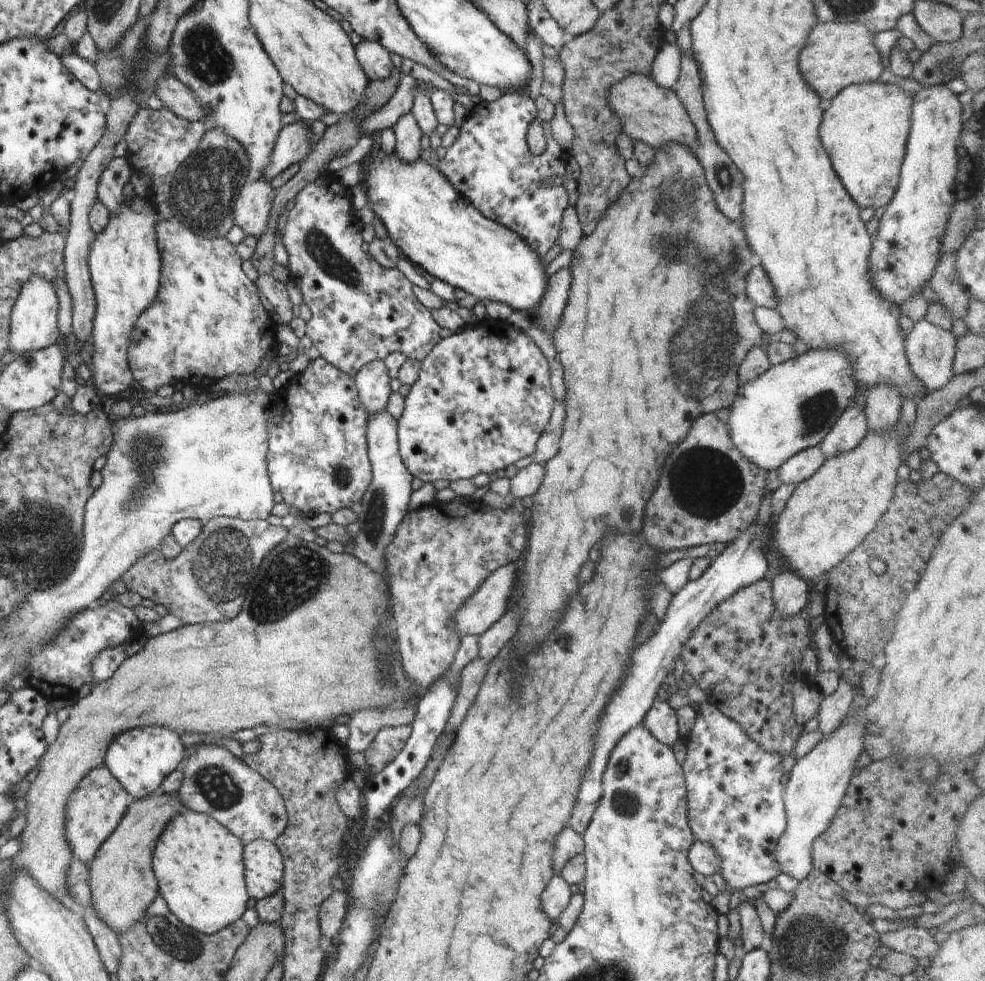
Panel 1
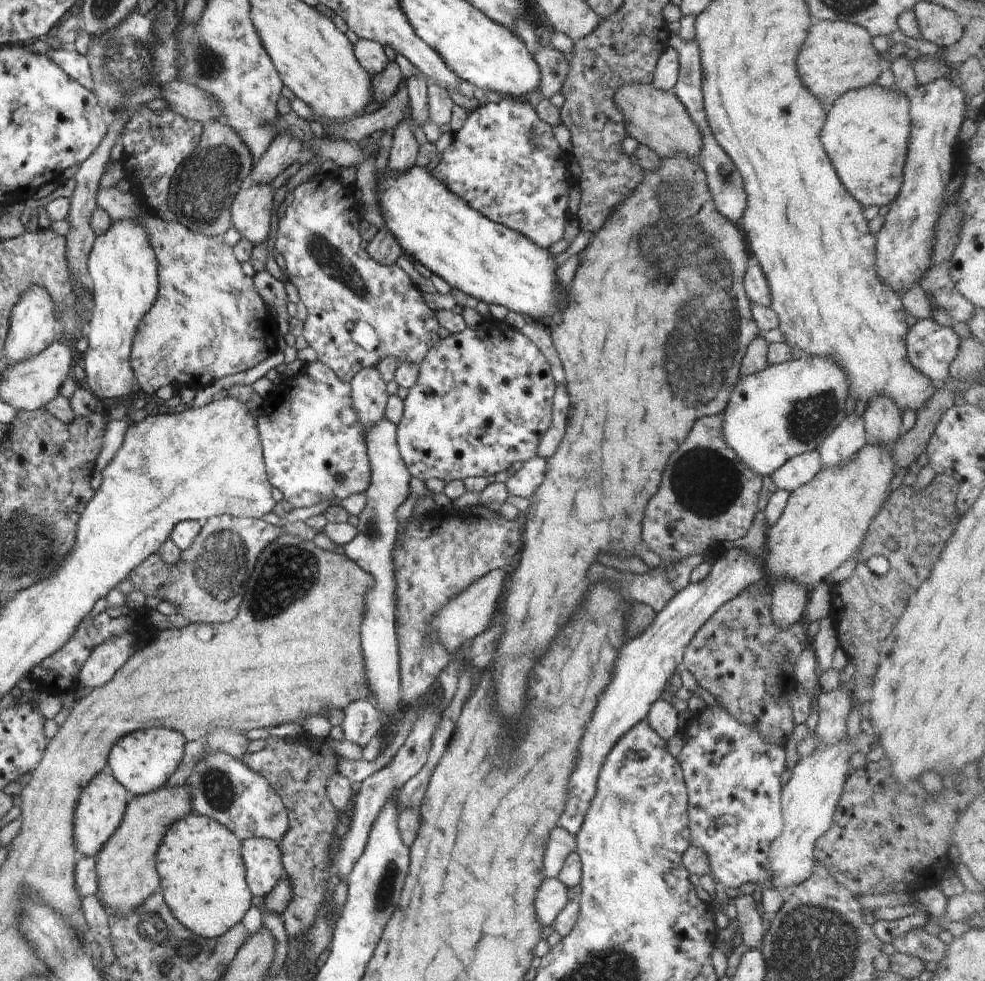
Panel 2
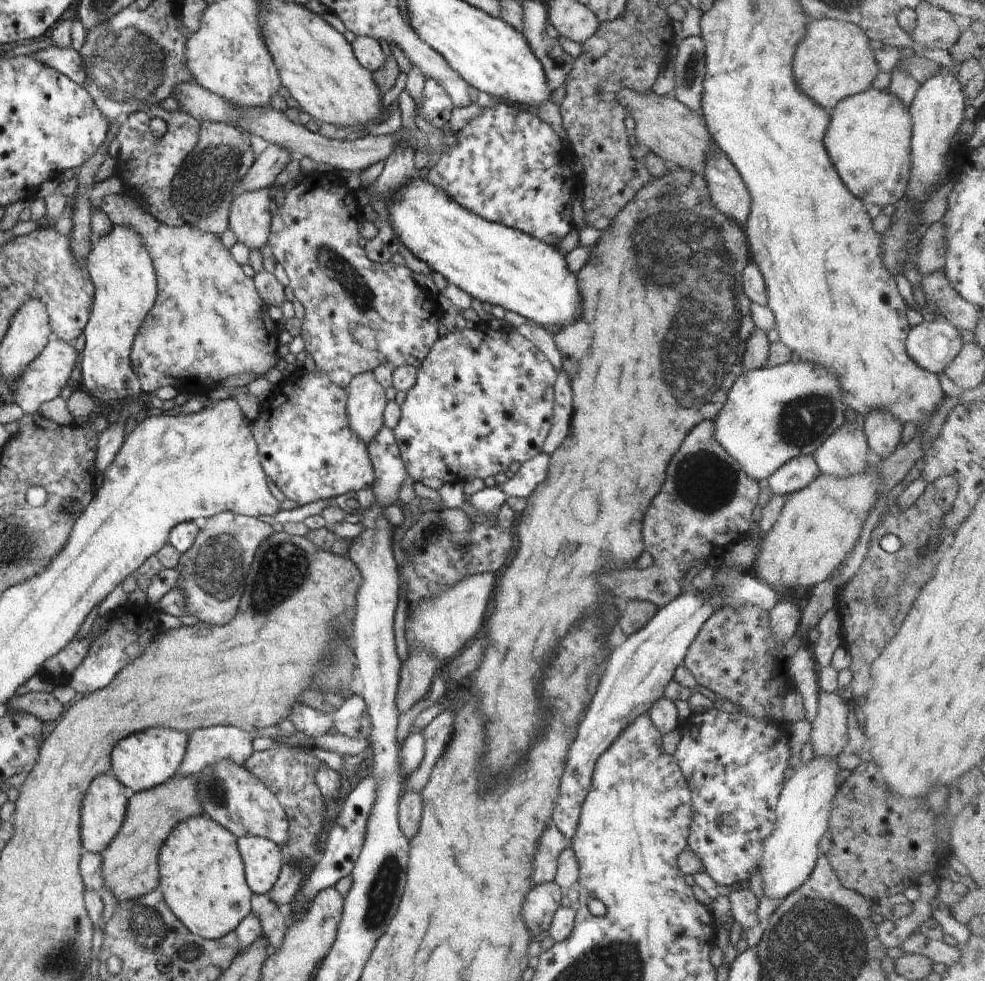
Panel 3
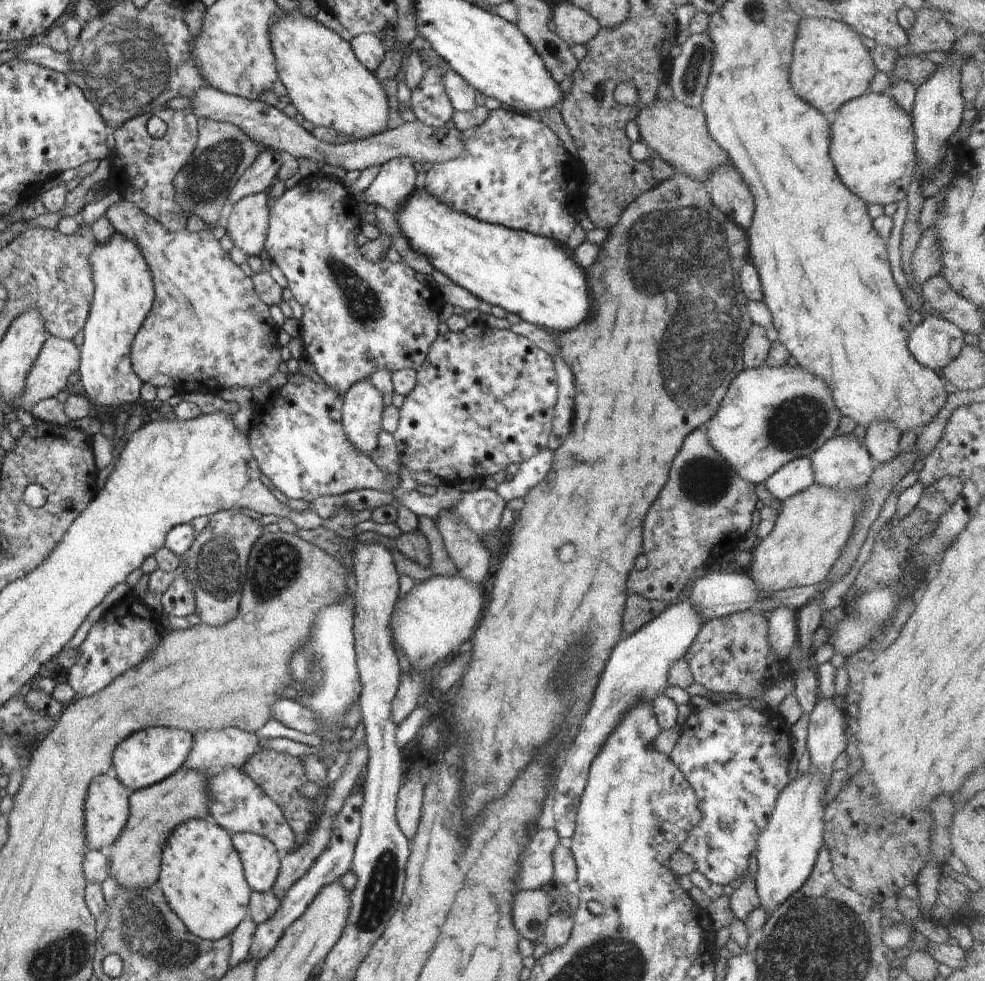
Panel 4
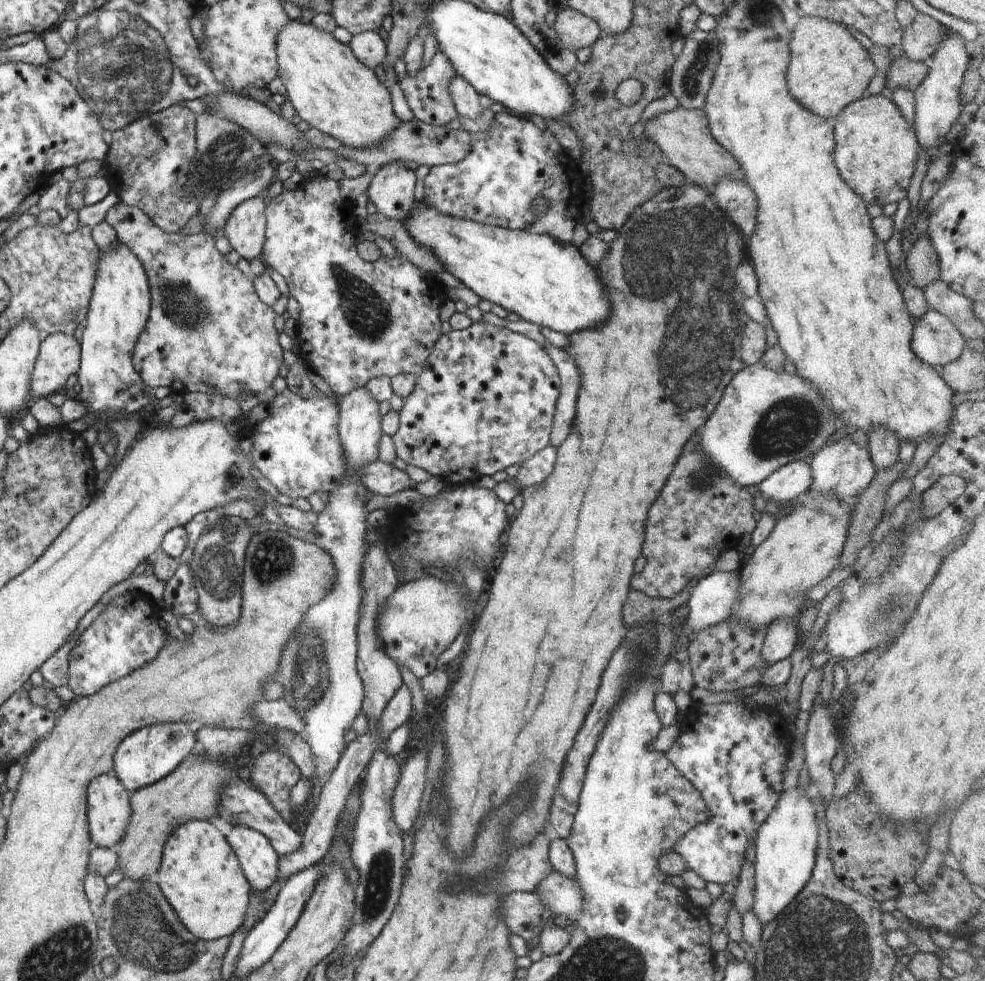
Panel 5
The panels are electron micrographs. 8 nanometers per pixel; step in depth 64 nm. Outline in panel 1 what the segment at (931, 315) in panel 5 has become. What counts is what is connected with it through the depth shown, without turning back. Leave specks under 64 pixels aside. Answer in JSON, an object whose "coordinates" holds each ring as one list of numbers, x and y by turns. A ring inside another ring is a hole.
{"coordinates":[[925,319,916,321,905,338,905,353,915,378,923,385,925,394,941,389,955,375,953,362,957,339,951,331,943,330,928,323]]}

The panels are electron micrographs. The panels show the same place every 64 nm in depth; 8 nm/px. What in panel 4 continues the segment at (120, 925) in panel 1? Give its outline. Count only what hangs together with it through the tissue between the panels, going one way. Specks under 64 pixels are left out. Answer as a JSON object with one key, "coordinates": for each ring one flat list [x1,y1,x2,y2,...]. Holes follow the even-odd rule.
{"coordinates":[[182,766,158,784,150,785,148,788,136,789,133,792,133,796,130,797,130,806,134,806,134,814,130,814,130,826,126,826,126,834,122,834,122,842,118,842,118,846,114,846,114,851,107,854,110,858,109,876,116,878,119,889,142,890,157,886,161,869,161,852,172,831,187,820,209,817,206,781,206,771,195,771]]}

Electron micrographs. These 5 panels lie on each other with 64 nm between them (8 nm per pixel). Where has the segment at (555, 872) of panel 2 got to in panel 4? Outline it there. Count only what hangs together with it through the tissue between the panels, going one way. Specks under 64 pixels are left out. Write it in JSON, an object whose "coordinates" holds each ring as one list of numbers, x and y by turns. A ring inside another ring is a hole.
{"coordinates":[[540,830,530,836,530,844,520,862,520,888,534,890,546,888,552,884,553,852,555,846,563,842,556,830]]}

